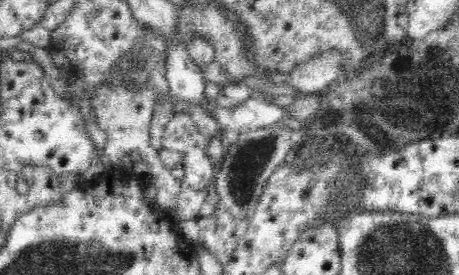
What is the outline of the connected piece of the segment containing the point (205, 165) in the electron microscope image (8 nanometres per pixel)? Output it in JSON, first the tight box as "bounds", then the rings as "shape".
{"bounds":[162,113,217,189],"shape":[[[177,113],[166,124],[162,147],[182,153],[184,177],[182,183],[192,189],[211,189],[217,165],[206,155],[208,141],[198,132],[192,117]]]}

